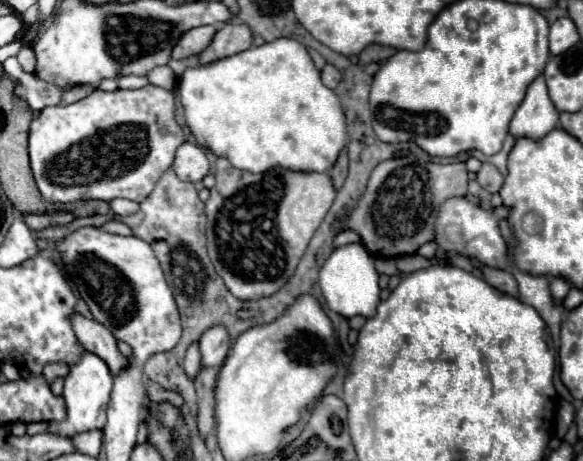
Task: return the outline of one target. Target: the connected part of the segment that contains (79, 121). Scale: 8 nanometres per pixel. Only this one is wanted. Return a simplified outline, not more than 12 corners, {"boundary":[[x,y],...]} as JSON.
{"boundary":[[94,90],[40,110],[46,202],[142,202],[184,142],[174,94]]}

